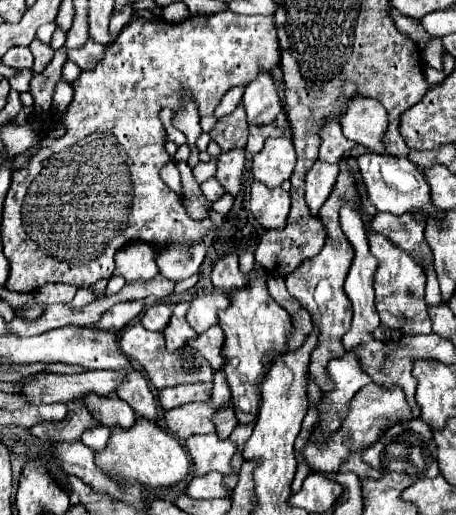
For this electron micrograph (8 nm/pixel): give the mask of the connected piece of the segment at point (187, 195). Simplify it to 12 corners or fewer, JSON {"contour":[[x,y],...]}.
{"contour":[[177,163],[185,185],[183,203],[195,219],[207,217],[211,203],[187,163]]}

